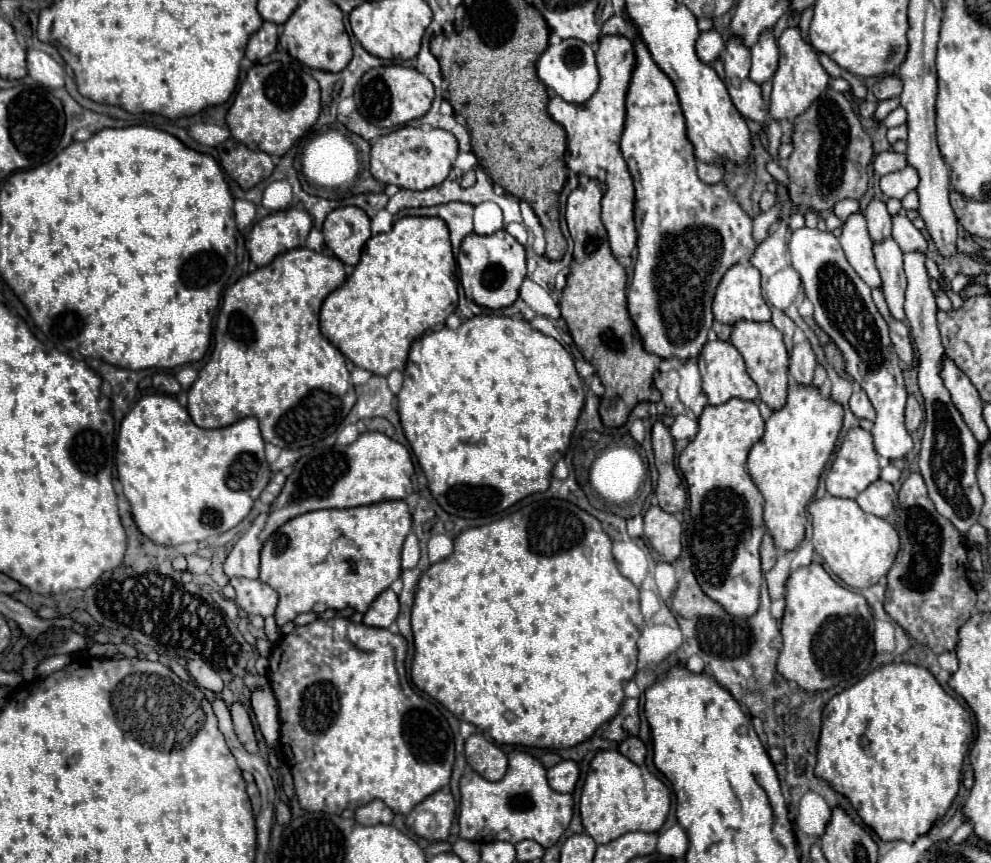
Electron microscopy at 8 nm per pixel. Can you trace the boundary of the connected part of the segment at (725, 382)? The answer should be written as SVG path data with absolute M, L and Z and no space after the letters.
M716 339L716 341L706 343L698 357L698 367L702 383L704 383L704 393L706 393L710 405L722 405L732 397L746 399L746 401L754 401L758 397L758 387L750 379L750 375L746 373L746 365L744 365L742 355L738 353L738 349L730 341Z

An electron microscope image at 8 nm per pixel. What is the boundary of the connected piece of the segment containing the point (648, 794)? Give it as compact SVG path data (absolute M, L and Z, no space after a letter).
M610 749L594 755L580 795L580 817L586 833L596 843L608 843L630 831L658 831L666 821L668 809L668 787L646 767L632 763Z

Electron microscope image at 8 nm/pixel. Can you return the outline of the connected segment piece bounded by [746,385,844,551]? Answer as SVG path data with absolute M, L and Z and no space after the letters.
M794 385L788 389L788 401L782 409L774 411L770 419L766 421L766 431L764 437L750 449L748 455L748 473L760 493L764 495L764 523L768 533L774 539L774 545L780 551L792 551L796 549L802 539L804 539L804 527L806 527L806 505L814 497L820 473L830 459L840 425L842 425L842 415L844 411L840 405L836 405L832 399L824 399L816 387L806 387L806 385Z

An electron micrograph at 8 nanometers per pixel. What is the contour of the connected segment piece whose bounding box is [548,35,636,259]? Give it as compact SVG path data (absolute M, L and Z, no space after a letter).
M606 35L600 39L600 49L596 51L596 65L600 71L598 91L582 105L570 105L562 97L554 95L548 103L550 117L566 129L568 151L566 165L578 175L598 179L606 183L606 193L602 197L602 223L610 235L612 255L630 257L636 249L636 227L634 227L634 187L628 167L620 151L620 135L626 119L626 91L630 75L634 69L634 45L630 39L620 35Z

